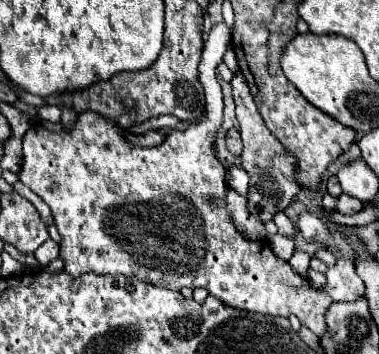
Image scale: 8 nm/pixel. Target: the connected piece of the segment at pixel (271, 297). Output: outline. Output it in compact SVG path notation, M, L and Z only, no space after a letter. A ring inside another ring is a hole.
M221 21L217 25L213 25L207 41L205 41L205 47L203 47L203 57L201 57L201 63L199 63L199 79L201 79L201 85L205 89L205 99L207 99L207 115L203 121L199 123L193 123L189 125L185 131L181 129L173 129L165 141L157 147L133 147L129 145L127 141L123 141L121 137L121 129L117 129L111 121L107 121L105 117L93 113L93 111L85 111L79 115L77 119L77 125L73 129L73 133L53 133L53 131L47 131L41 124L32 125L22 139L22 151L23 158L21 164L21 173L19 173L19 179L31 189L35 191L49 207L51 207L51 213L53 213L53 221L59 229L59 235L61 235L61 259L65 263L65 273L69 273L71 277L79 277L83 273L97 273L97 275L123 275L123 277L137 277L137 281L145 281L145 283L153 283L153 285L161 285L161 287L167 287L171 291L181 291L185 287L191 287L191 289L197 289L197 287L203 287L209 291L209 295L217 297L219 301L223 301L225 305L229 307L237 307L237 309L243 309L243 311L253 311L253 313L263 313L263 315L281 315L281 317L289 317L289 315L295 315L301 325L309 327L315 335L323 337L325 335L325 313L329 311L329 305L333 303L333 299L325 293L325 285L323 287L317 287L313 285L307 277L303 275L297 275L291 265L287 261L281 261L271 245L267 241L259 243L259 241L249 241L245 237L241 237L241 233L237 233L229 213L225 209L219 209L211 203L211 199L217 199L225 193L225 167L215 159L213 151L211 151L211 145L215 141L215 133L223 121L223 97L221 97L221 85L217 83L217 65L223 61L223 55L225 51L229 49L231 45L231 29Z

